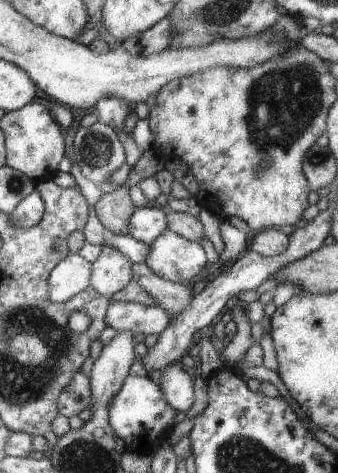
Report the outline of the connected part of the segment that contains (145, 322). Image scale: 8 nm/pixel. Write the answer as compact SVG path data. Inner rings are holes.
M116 301L107 306L106 324L117 332L143 333L143 336L159 334L170 324L170 315L157 306Z

